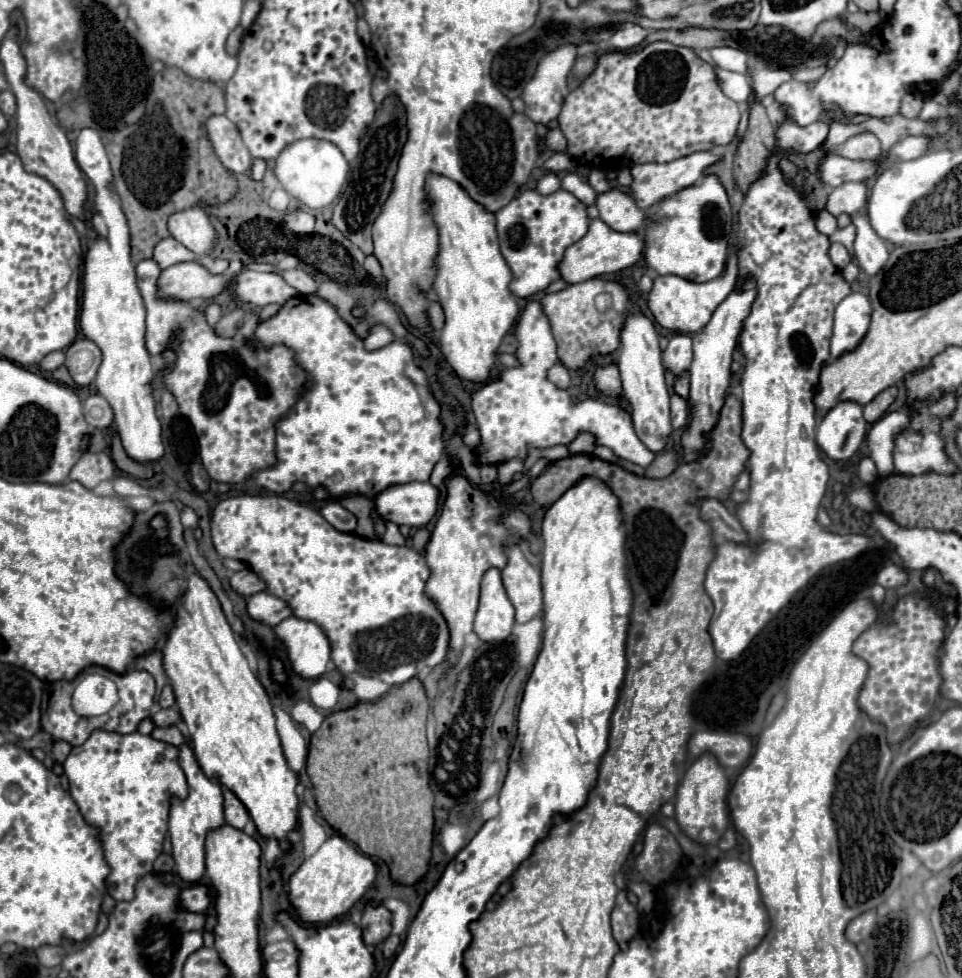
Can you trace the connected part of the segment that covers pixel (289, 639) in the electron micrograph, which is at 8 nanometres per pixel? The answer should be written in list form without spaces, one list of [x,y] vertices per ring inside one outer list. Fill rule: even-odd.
[[[291,616],[275,626],[275,634],[285,644],[295,674],[315,680],[327,670],[331,648],[317,624]]]

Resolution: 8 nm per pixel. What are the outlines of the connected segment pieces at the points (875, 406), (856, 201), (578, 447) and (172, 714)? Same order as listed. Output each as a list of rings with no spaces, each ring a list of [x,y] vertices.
[[[891,386],[891,388],[879,392],[869,404],[865,404],[863,414],[865,414],[867,422],[875,422],[875,420],[879,420],[879,418],[887,412],[887,408],[889,408],[889,404],[895,400],[895,396],[897,396],[897,388]]]
[[[845,182],[829,194],[827,210],[833,216],[839,216],[841,212],[853,214],[859,212],[867,204],[867,184],[865,182]]]
[[[579,434],[571,444],[569,444],[571,454],[591,454],[595,450],[595,440],[591,434]]]
[[[165,708],[165,710],[159,710],[159,712],[155,712],[151,716],[155,726],[173,726],[173,724],[179,722],[179,718],[181,716],[179,716],[179,712],[175,708]]]

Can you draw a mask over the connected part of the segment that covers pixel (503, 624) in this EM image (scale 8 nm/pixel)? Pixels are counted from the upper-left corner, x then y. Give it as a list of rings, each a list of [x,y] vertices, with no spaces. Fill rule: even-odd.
[[[489,568],[481,580],[481,598],[475,616],[475,632],[483,642],[501,642],[511,634],[513,624],[515,610],[505,594],[501,572],[497,568]]]

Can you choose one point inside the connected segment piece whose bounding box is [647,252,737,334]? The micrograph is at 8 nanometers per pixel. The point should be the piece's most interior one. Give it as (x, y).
(680, 305)

